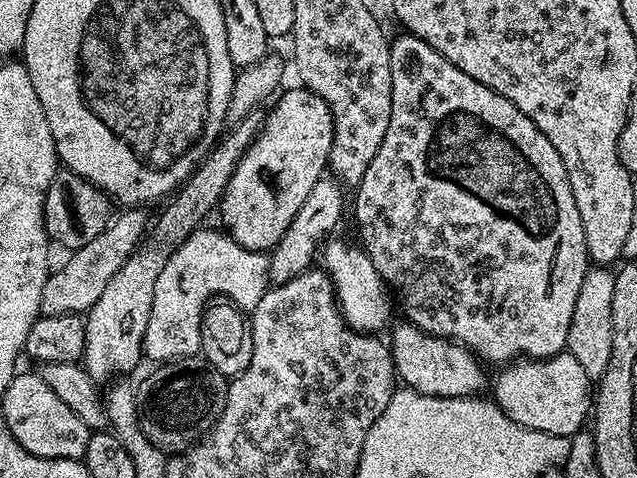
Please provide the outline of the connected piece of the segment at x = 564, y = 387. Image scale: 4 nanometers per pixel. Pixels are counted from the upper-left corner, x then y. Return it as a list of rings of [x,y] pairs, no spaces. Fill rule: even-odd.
[[[569,352],[553,354],[551,358],[541,360],[515,360],[499,370],[502,371],[494,378],[492,401],[512,420],[516,420],[516,424],[561,438],[570,438],[587,425],[592,414],[592,380]]]

